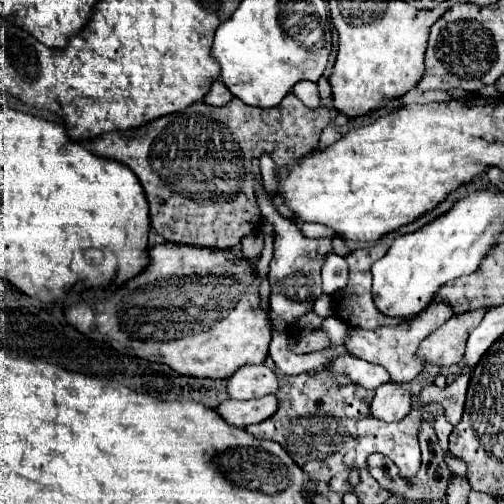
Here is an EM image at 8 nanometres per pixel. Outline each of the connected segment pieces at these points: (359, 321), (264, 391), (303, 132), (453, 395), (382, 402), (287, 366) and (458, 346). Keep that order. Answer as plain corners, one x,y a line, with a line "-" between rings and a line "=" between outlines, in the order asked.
377,243
377,245
371,245
371,247
367,247
367,249
355,249
349,257
345,257
347,263
349,263
349,285
343,289
343,293
335,295
335,297
337,297
337,307
335,307
335,311
337,311
337,317
341,317
343,321
347,321
347,323
351,323
351,325
359,325
359,327
363,327
363,329
377,329
377,327
381,327
381,325
393,327
393,325
399,325
399,323
407,321
407,319
383,317
383,315
377,311
377,307
373,305
373,299
371,299
371,265
373,265
379,257
383,257
383,253
387,253
387,245
=
247,365
235,371
229,379
227,391
231,399
255,399
273,395
279,389
279,379
275,371
265,365
=
289,93
281,105
273,107
273,109
257,109
257,107
251,107
251,105
245,105
241,99
233,97
233,101
225,107
211,107
203,101
199,103
193,103
189,105
187,109
183,111
177,111
177,113
171,113
171,115
165,115
165,117
159,117
143,127
137,127
137,129
131,129
129,131
129,137
125,133
105,133
97,139
91,141
91,149
95,151
95,155
99,157
107,157
107,159
113,159
113,161
119,161
123,165
127,165
131,171
135,171
135,175
139,177
143,189
145,189
145,195
147,195
147,201
149,201
149,211
151,211
151,225
153,229
165,239
165,241
171,241
171,243
187,243
187,245
201,245
201,247
211,247
211,249
231,249
235,245
241,243
243,237
251,235
251,233
259,233
261,229
261,209
257,205
257,197
255,197
255,173
251,169
251,161
261,155
269,155
277,167
293,167
297,165
299,159
307,157
313,149
317,149
317,143
319,143
319,135
321,131
329,125
329,111
325,107
319,107
319,109
309,109
305,107
293,93
=
469,373
459,375
453,383
449,383
447,387
425,387
423,395
421,395
421,403
429,405
429,403
441,403
447,411
447,421
451,421
453,425
461,421
463,415
463,405
465,405
465,393
469,387
=
387,383
377,387
375,399
371,401
371,413
381,421
401,421
411,407
411,391
399,383
=
273,329
273,339
271,339
271,345
269,345
269,355
273,357
279,373
317,371
317,369
321,369
321,365
325,365
327,361
331,361
333,357
337,357
341,353
339,347
331,347
331,349
315,351
315,353
309,353
309,355
297,355
297,353
291,353
287,349
287,345
289,345
287,335
=
475,309
467,313
453,315
449,321
445,321
431,337
429,341
423,341
423,347
419,347
419,357
427,363
437,363
441,367
451,367
463,359
465,343
475,329
487,309

